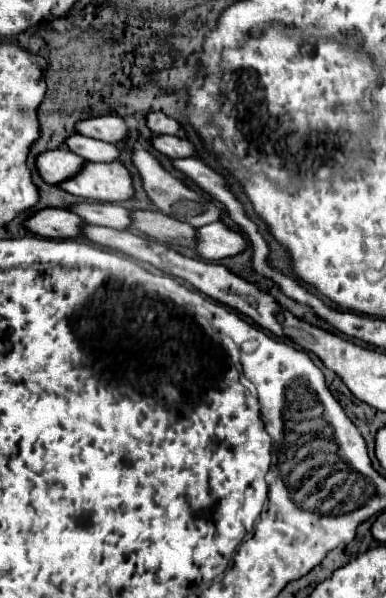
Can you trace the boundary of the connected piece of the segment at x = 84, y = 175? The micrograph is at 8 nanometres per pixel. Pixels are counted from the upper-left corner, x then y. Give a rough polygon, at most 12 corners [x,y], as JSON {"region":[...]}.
{"region":[[86,161],[58,183],[70,195],[116,203],[134,195],[120,161]]}

